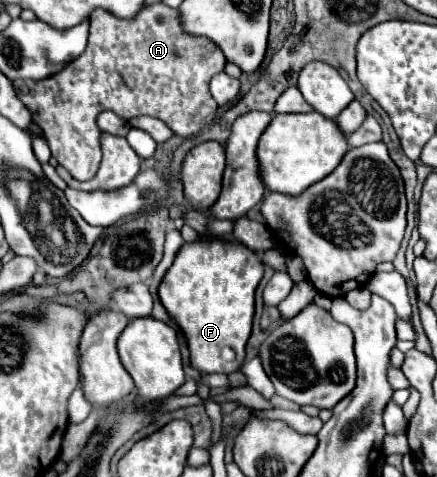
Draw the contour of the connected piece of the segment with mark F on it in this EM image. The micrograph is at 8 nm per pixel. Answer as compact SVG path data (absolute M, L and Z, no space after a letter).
M214 237L210 241L186 243L178 251L174 263L170 265L158 287L158 297L168 315L172 317L172 321L180 327L180 331L186 337L186 345L190 351L190 367L194 367L200 373L226 373L226 375L240 369L246 355L244 353L246 341L252 331L254 291L262 275L264 275L264 265L260 263L258 255L242 243Z

